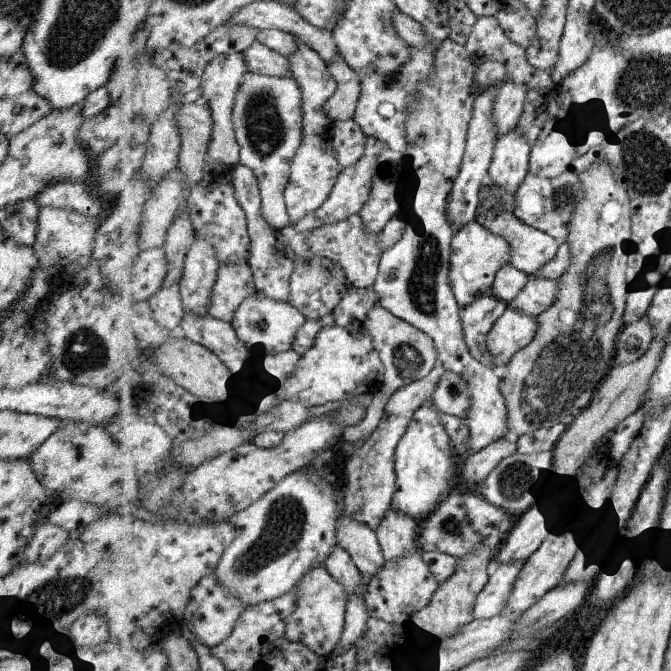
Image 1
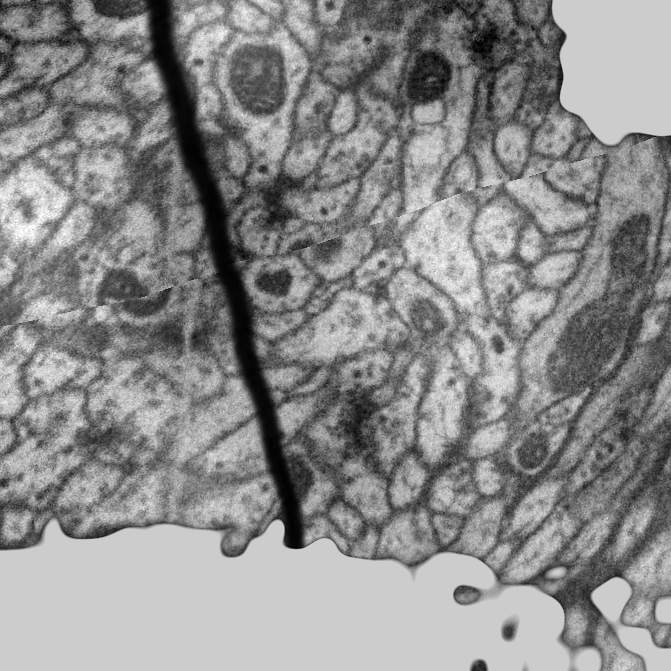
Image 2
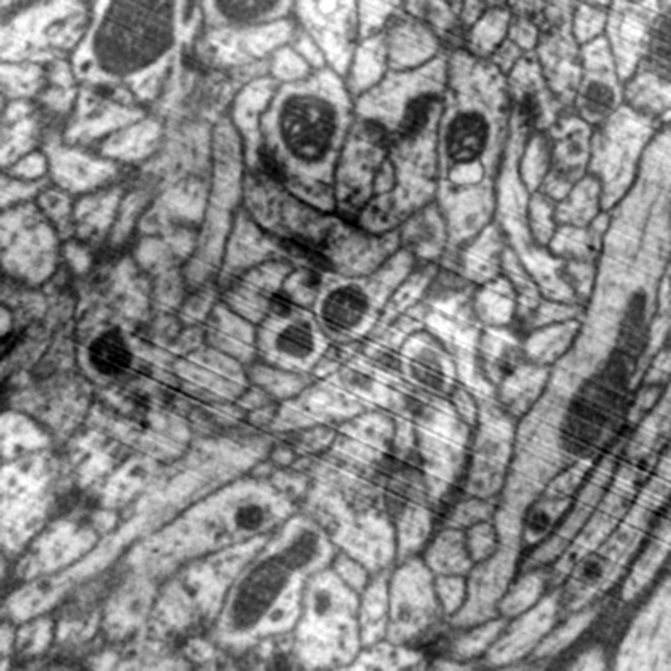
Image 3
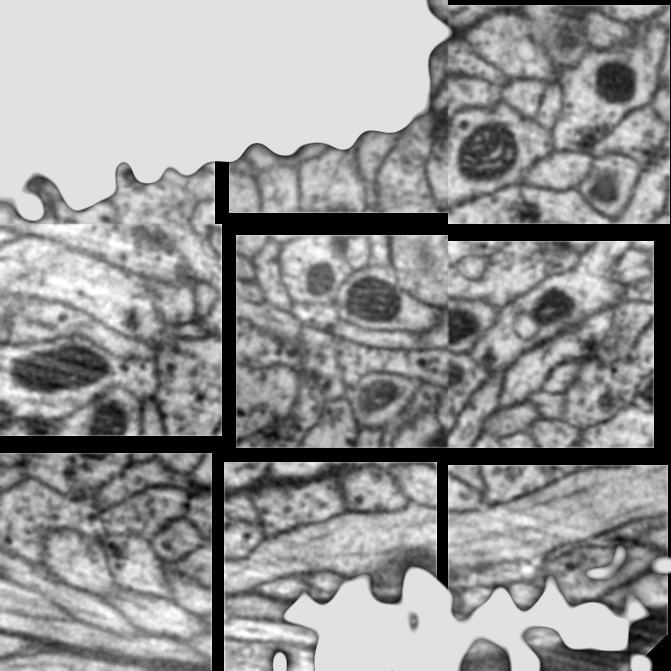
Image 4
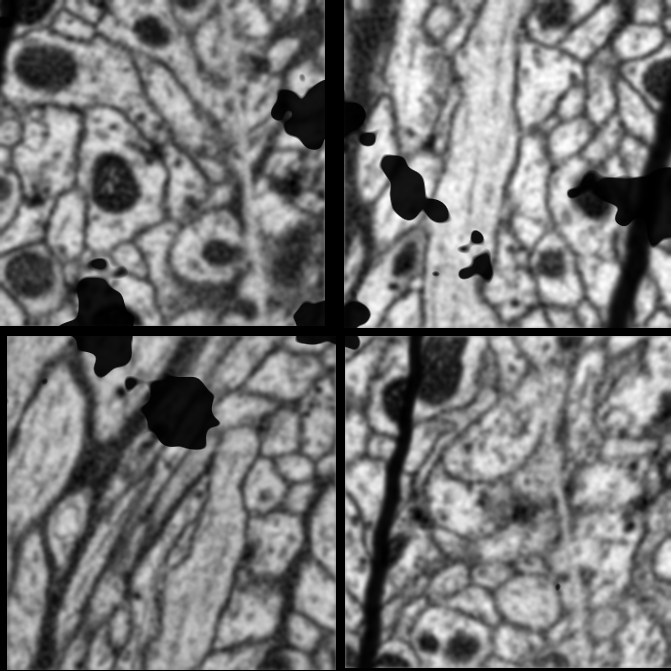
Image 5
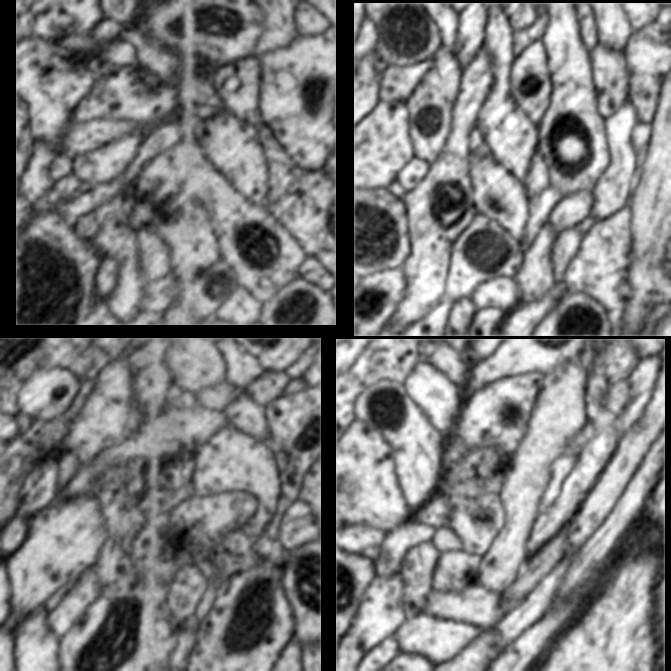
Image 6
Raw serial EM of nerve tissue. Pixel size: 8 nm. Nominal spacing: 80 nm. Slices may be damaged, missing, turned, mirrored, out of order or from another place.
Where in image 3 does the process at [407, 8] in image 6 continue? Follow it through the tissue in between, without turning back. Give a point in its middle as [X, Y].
[411, 43]

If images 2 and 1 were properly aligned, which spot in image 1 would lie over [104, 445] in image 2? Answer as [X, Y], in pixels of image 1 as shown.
[53, 506]

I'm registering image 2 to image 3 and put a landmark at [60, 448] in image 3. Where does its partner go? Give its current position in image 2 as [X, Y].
[88, 384]

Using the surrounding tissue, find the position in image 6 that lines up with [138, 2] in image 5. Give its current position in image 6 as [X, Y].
[268, 277]

